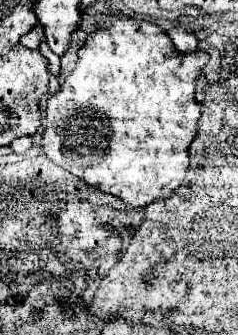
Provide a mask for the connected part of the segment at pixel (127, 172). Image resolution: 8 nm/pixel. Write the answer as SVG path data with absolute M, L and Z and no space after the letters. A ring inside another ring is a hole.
M109 17L109 21L109 29L99 29L87 37L85 45L77 53L79 61L75 69L61 83L61 91L49 97L45 123L65 123L65 127L69 129L69 139L59 141L55 147L43 147L43 151L53 163L71 171L77 179L85 183L89 183L91 177L99 177L95 165L107 163L105 185L99 189L103 193L119 197L133 209L141 209L153 201L167 199L179 189L187 175L191 163L189 145L195 137L199 119L195 81L203 65L209 61L209 55L205 51L197 51L181 57L179 53L175 53L169 35L165 35L163 29L159 29L157 25L141 23L127 17ZM87 119L93 119L93 123L85 124ZM113 147L117 147L117 159L113 159L111 155L115 153Z

